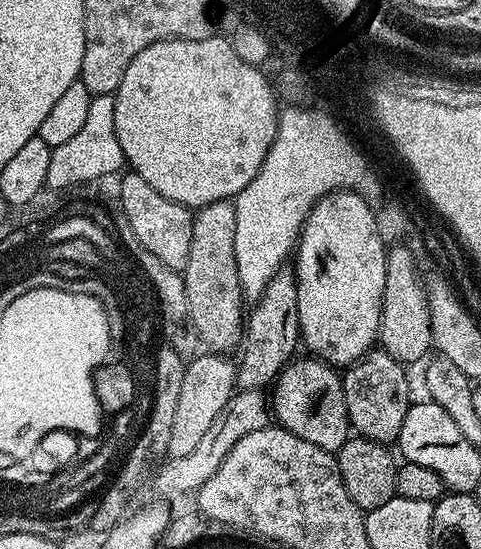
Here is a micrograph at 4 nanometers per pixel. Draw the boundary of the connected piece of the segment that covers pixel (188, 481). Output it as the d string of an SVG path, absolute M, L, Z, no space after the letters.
M237 390L223 408L223 412L215 416L215 424L207 428L207 433L203 436L203 440L199 440L199 445L192 452L187 452L187 456L169 458L158 469L151 486L154 486L162 494L158 495L165 500L177 498L180 494L192 495L203 484L207 484L211 476L215 476L215 468L223 464L227 452L231 452L231 448L235 448L235 444L243 440L243 436L248 436L251 432L259 432L259 428L270 425L270 422L271 406L262 391Z

